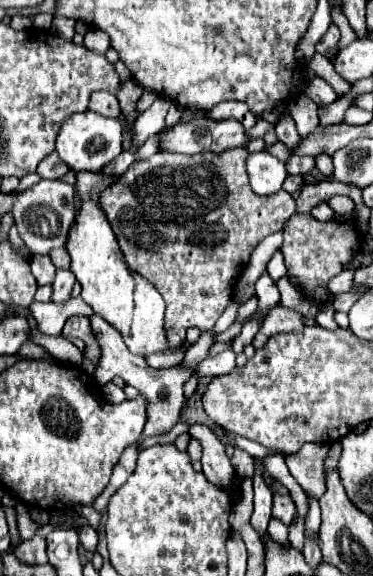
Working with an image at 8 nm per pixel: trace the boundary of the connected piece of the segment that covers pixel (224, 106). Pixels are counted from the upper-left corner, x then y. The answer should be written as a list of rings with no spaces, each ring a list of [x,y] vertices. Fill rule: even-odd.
[[[227,101],[227,103],[219,103],[215,107],[211,107],[207,111],[209,119],[237,119],[245,129],[251,129],[257,121],[257,117],[253,113],[247,111],[247,105],[241,105],[237,101]]]

